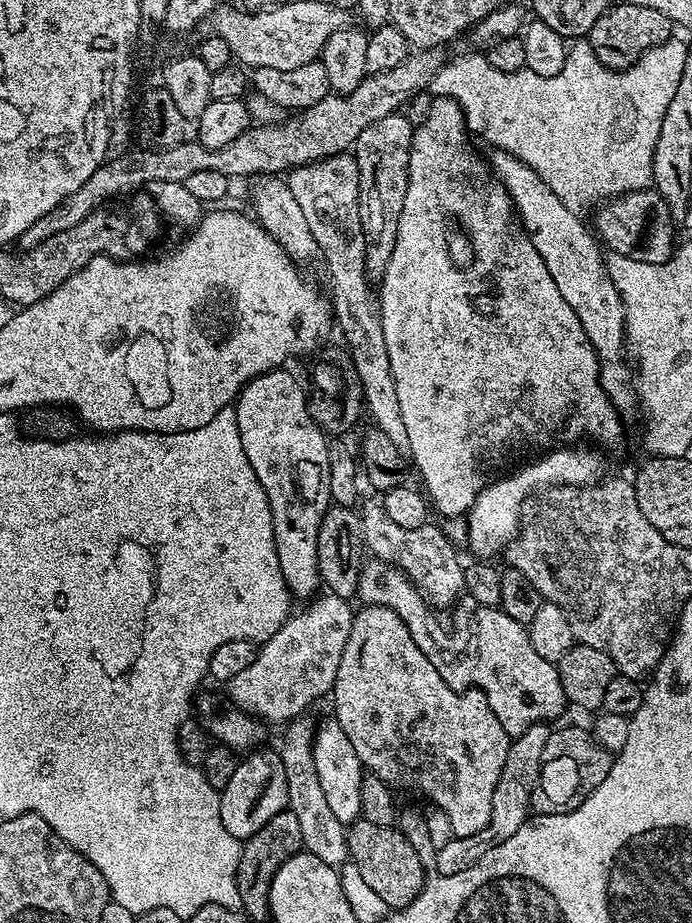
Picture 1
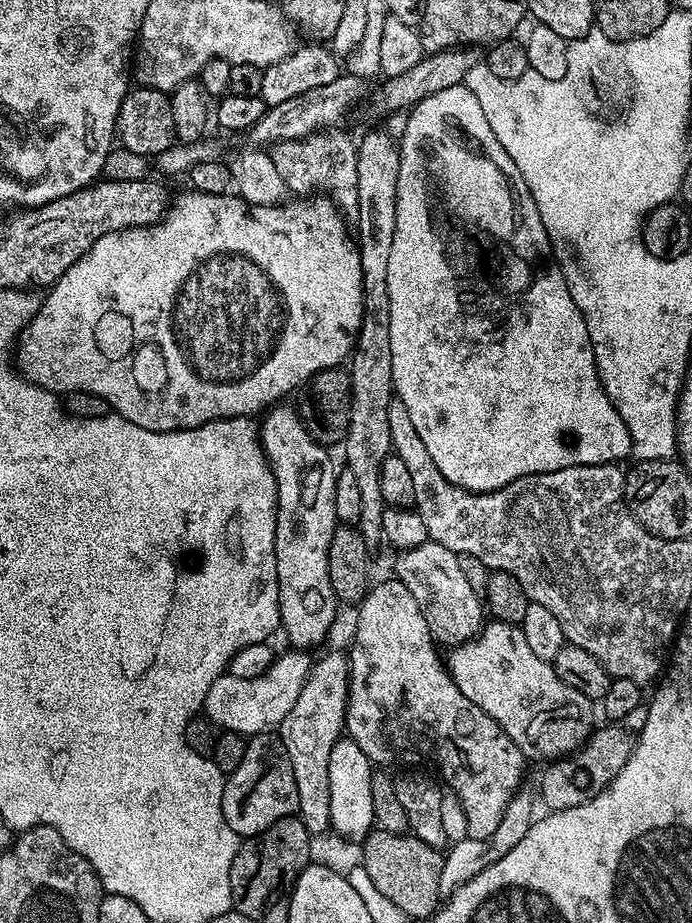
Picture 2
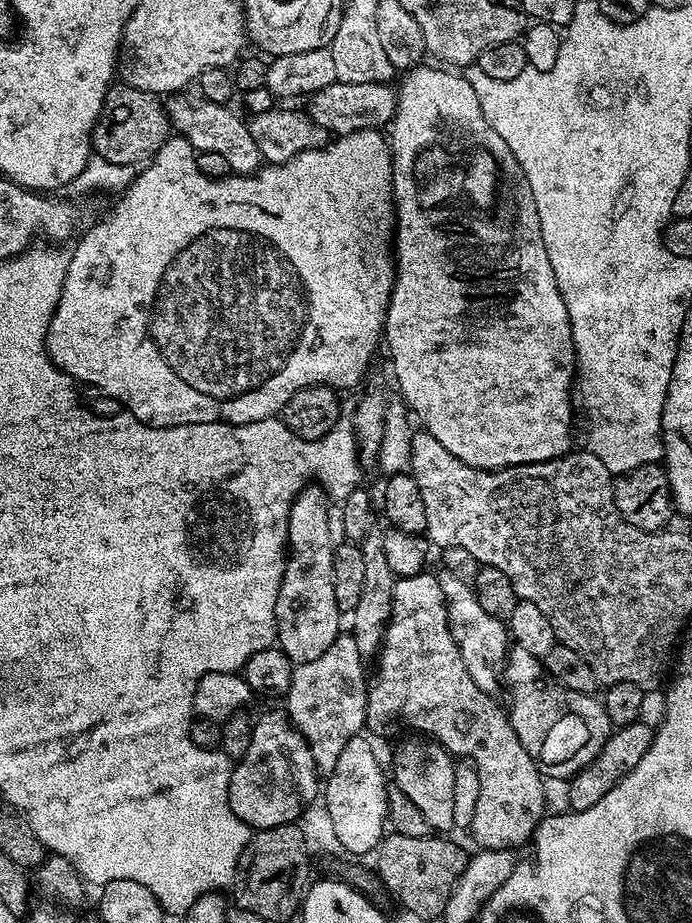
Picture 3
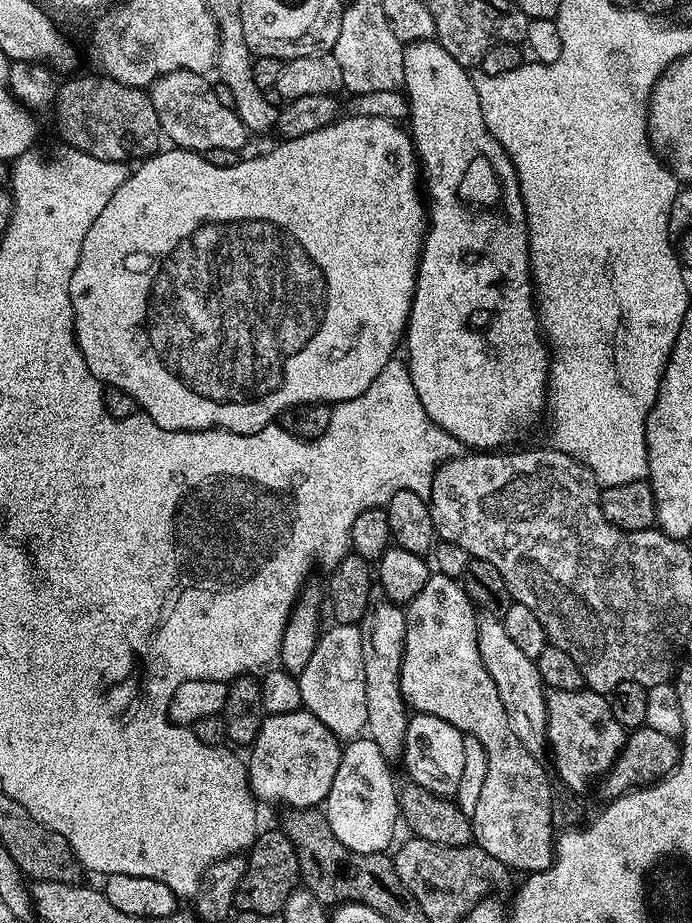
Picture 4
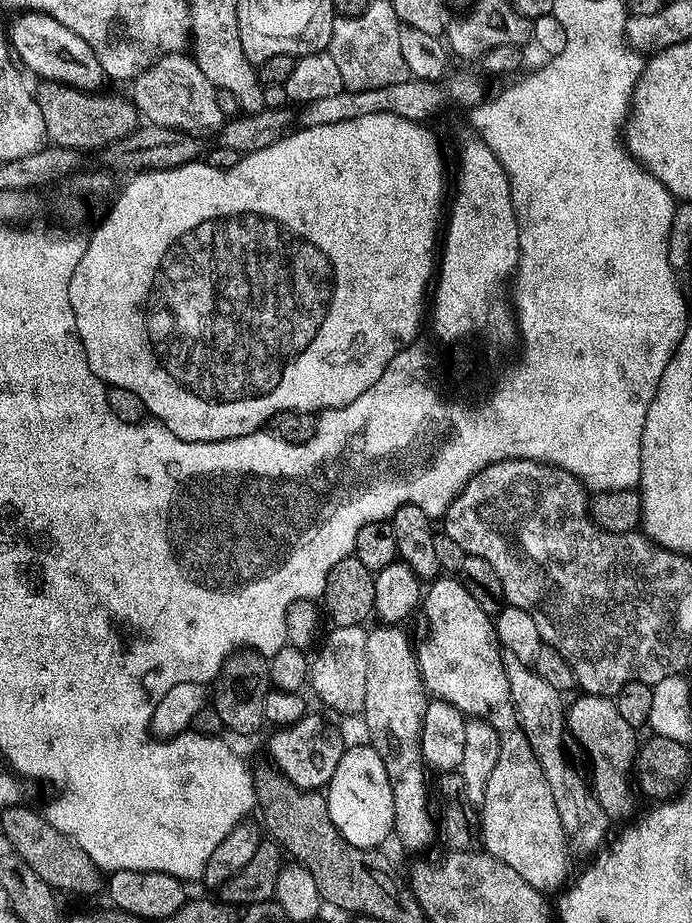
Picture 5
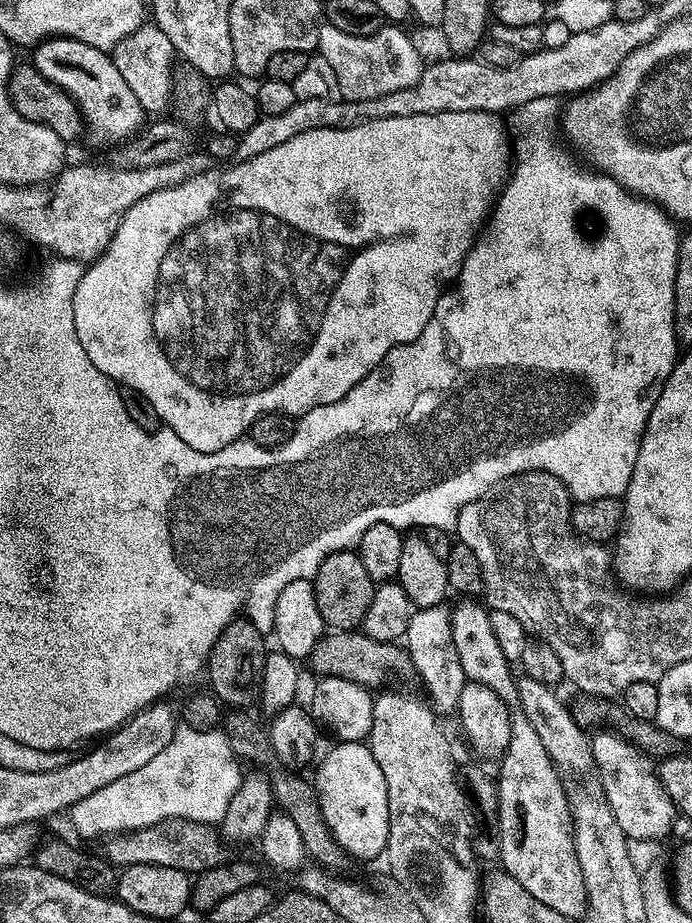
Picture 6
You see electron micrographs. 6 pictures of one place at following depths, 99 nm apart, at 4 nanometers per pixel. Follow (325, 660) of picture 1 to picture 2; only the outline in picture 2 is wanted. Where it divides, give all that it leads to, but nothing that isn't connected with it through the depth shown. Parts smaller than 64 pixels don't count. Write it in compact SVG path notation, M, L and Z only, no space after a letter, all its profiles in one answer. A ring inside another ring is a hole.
M287 650L273 659L270 670L258 678L234 678L230 675L219 676L206 690L202 709L203 715L217 729L225 732L239 732L245 738L251 738L269 730L279 729L280 723L290 714L291 707L298 700L302 686L310 674L313 657L304 650Z

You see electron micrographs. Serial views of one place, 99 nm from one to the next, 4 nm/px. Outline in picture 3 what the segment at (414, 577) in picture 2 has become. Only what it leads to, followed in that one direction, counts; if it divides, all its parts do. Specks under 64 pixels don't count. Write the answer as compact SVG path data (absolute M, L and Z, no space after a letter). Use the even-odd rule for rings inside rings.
M447 570L441 571L438 579L442 594L448 600L448 625L462 654L462 662L466 662L466 670L470 670L470 678L474 678L474 682L483 692L496 694L502 688L504 666L510 651L510 633L505 621L482 610L482 602L478 602L473 585L454 578L454 574Z

